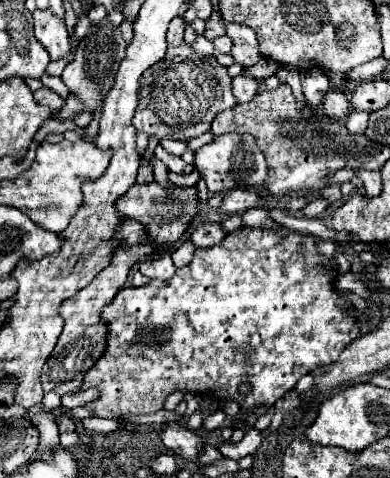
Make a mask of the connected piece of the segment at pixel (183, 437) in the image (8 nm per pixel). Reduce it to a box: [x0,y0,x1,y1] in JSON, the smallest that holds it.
[160,423,204,461]

